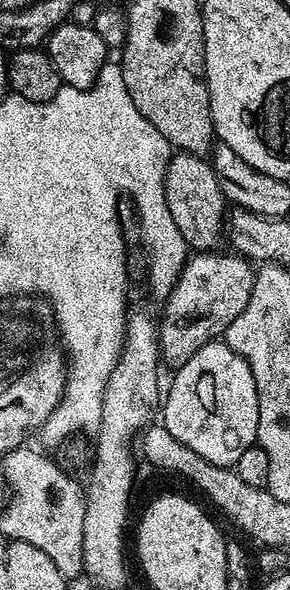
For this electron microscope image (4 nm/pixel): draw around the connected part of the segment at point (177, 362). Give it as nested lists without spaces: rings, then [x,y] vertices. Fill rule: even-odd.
[[[217,250],[191,254],[178,282],[165,296],[162,321],[157,324],[158,345],[161,362],[170,369],[182,367],[205,343],[225,336],[228,325],[244,311],[251,296],[255,272],[251,260],[237,253],[218,254]]]

